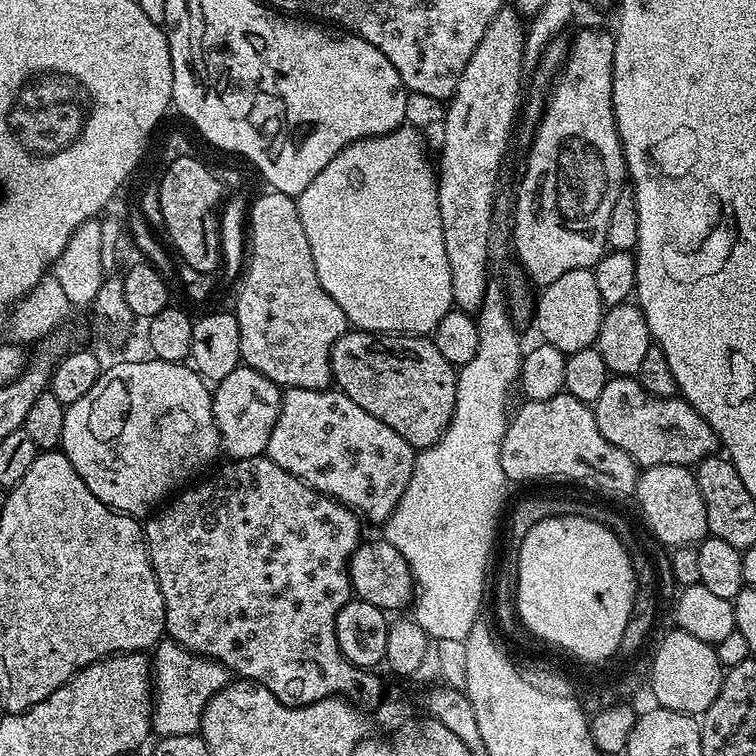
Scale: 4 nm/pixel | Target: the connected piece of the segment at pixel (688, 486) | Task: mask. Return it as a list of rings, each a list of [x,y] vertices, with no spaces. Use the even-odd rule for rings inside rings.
[[[659,464],[653,468],[643,469],[636,478],[634,500],[640,503],[640,512],[648,523],[648,528],[664,544],[672,544],[673,549],[699,545],[709,535],[706,522],[706,502],[702,490],[696,481],[695,471],[687,464]]]

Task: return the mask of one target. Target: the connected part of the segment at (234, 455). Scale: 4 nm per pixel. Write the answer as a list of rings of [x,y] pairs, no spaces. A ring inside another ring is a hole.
[[[241,366],[235,368],[226,378],[222,378],[215,385],[212,392],[212,409],[216,425],[222,437],[222,448],[225,453],[229,452],[232,460],[245,460],[267,453],[270,434],[274,430],[274,422],[280,417],[282,407],[281,385],[266,377],[258,369]]]

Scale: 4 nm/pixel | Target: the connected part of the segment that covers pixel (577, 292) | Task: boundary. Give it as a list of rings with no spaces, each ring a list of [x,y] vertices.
[[[592,268],[570,270],[562,274],[562,278],[554,278],[554,282],[543,285],[541,292],[544,293],[536,300],[536,328],[543,343],[552,344],[566,354],[597,343],[605,327],[606,306],[602,302],[602,294],[598,294],[598,282],[594,282]]]

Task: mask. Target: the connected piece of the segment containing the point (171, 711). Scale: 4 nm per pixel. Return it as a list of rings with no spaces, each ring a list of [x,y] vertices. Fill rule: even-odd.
[[[171,638],[161,639],[154,649],[154,655],[150,660],[150,668],[154,673],[154,703],[150,708],[152,732],[160,738],[197,735],[204,708],[230,682],[228,669],[217,660],[181,648]]]

